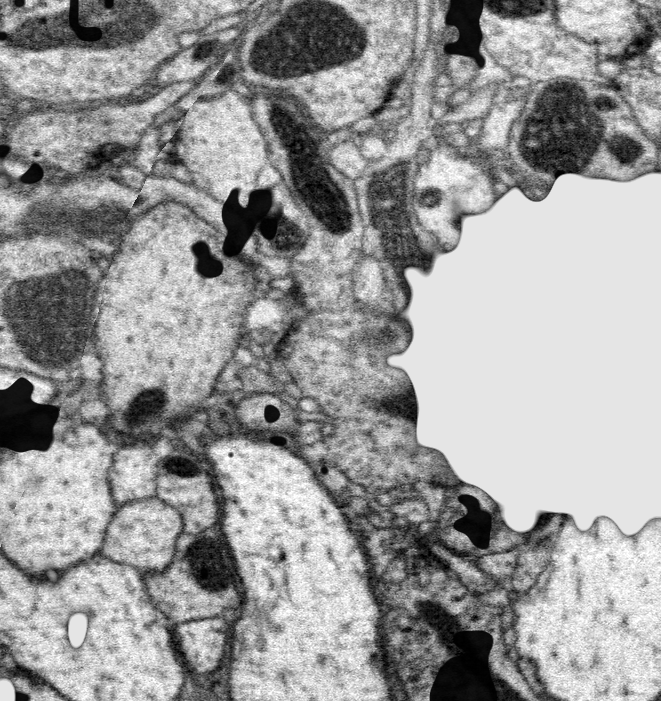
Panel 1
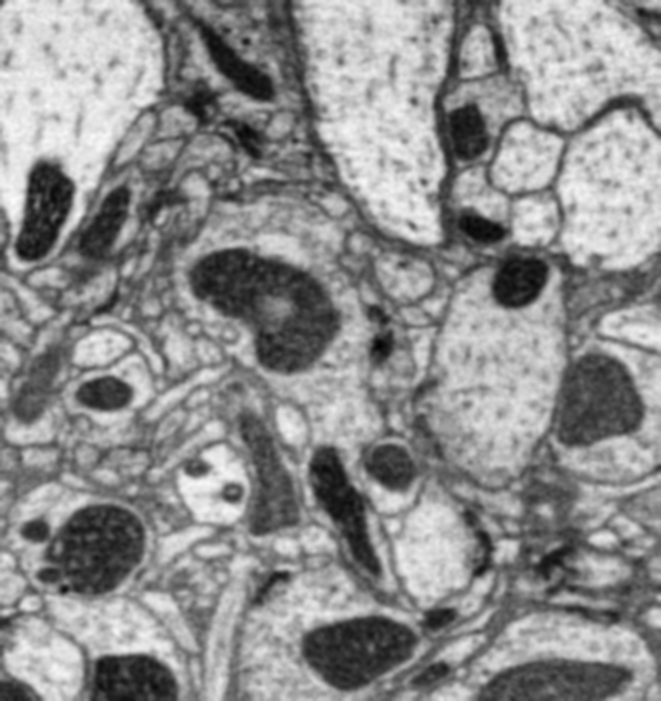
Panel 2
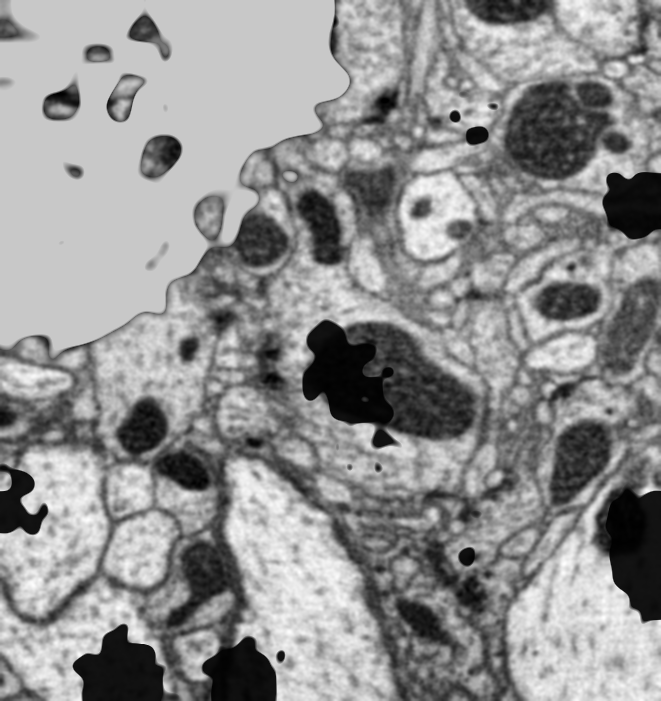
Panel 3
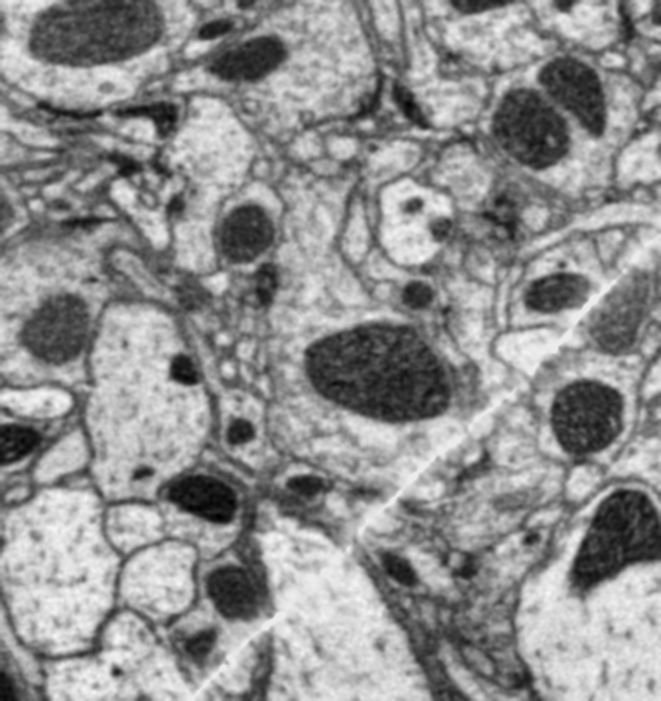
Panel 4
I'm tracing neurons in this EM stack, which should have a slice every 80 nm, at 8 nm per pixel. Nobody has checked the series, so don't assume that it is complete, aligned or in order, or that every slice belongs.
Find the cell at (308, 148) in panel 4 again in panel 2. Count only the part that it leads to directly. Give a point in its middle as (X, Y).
(314, 539)

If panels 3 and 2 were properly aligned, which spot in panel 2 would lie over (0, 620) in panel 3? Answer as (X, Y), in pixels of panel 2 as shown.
(660, 88)

